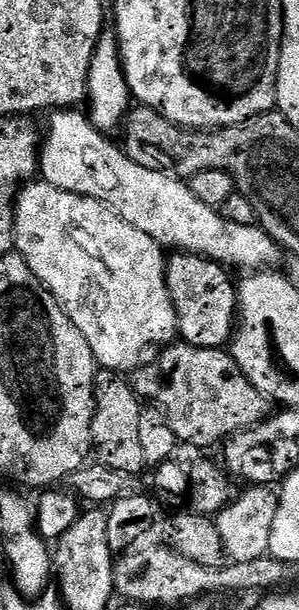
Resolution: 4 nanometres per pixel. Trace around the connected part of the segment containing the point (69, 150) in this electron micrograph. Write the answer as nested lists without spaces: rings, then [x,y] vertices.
[[[59,110],[52,116],[51,129],[46,129],[41,144],[41,176],[46,183],[108,204],[129,226],[137,226],[164,249],[192,252],[231,270],[267,270],[278,265],[281,249],[262,228],[229,222],[220,209],[205,206],[196,198],[190,183],[133,162],[79,110]]]

